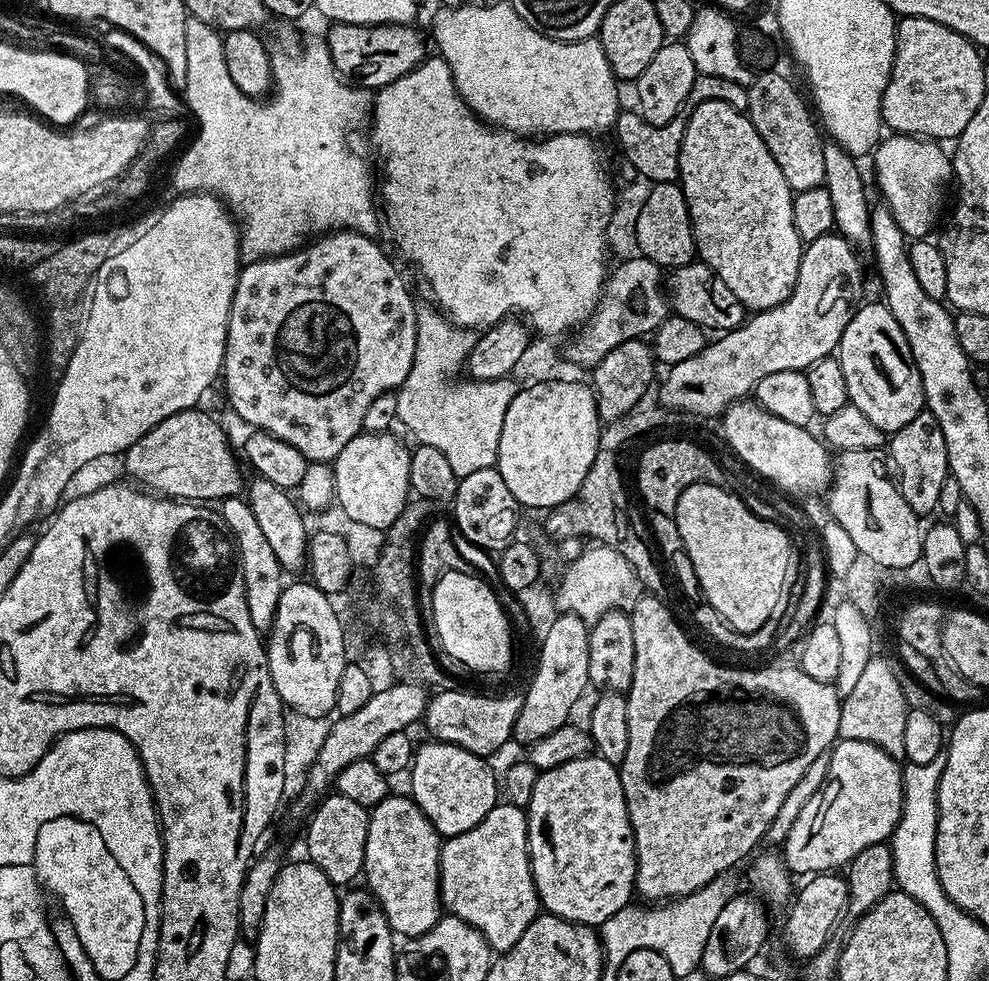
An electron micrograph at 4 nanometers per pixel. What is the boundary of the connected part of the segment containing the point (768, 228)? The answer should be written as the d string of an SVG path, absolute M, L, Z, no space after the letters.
M717 100L702 102L695 105L691 111L687 113L688 121L682 138L678 183L686 198L686 206L692 223L692 233L696 239L696 251L699 259L710 265L715 270L716 276L722 278L722 282L726 282L726 286L730 286L730 294L734 294L734 298L738 298L738 302L742 302L745 309L751 310L753 313L765 312L774 306L778 306L794 290L794 282L798 278L798 266L806 247L805 241L800 239L798 230L794 226L794 206L792 205L794 193L792 187L786 182L786 177L782 175L778 162L774 162L774 154L770 154L770 150L766 150L766 142L762 142L762 138L758 138L758 130L754 130L754 126L745 113L738 111L726 102L718 102Z

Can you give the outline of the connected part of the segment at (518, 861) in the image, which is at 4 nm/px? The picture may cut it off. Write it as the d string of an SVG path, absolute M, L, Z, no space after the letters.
M507 802L495 808L466 834L447 837L440 846L440 902L486 938L493 953L511 950L526 926L541 915L528 857L528 818L525 809Z

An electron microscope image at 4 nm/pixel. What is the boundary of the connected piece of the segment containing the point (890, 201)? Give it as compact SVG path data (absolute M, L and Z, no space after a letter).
M888 134L881 139L874 149L876 156L876 184L884 195L883 203L892 211L894 222L902 230L905 238L924 238L936 224L940 211L944 208L944 195L948 192L948 183L953 183L952 162L949 153L943 152L941 145L931 138Z

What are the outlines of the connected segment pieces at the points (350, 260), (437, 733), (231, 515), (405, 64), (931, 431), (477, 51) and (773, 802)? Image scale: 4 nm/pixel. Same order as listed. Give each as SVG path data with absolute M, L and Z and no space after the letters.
M326 232L309 239L292 252L283 252L280 256L266 256L262 260L245 263L240 269L240 277L236 280L232 309L228 315L222 369L222 384L224 380L224 388L228 391L228 404L236 411L238 419L249 424L249 429L269 432L274 434L274 438L282 438L282 442L290 442L290 446L294 446L294 450L301 452L309 462L327 464L335 460L342 446L346 446L350 438L360 435L370 402L374 402L378 394L396 392L403 384L406 374L410 374L410 366L414 362L418 306L412 302L412 296L408 293L399 270L392 265L391 258L375 244L376 242L371 237L363 236L361 232Z
M453 686L448 692L437 691L429 699L422 724L428 727L427 735L431 739L457 744L488 758L491 752L498 751L507 740L513 739L512 731L520 713L520 701L519 695L479 696L476 692L459 692L459 687Z
M240 496L228 497L223 501L222 515L224 526L236 545L240 573L244 579L244 597L250 610L250 622L254 622L254 626L262 634L267 633L278 610L278 598L286 587L286 573L281 568L278 558L274 558L274 549L267 544L266 537L258 526L258 518L254 518L254 510L250 510L247 499Z
M333 23L326 35L330 58L336 67L336 73L347 80L353 88L379 90L390 82L402 78L411 68L417 68L426 58L424 40L415 32L415 27L407 24L338 24Z
M921 414L906 422L906 426L902 426L900 431L895 433L893 440L896 441L892 444L890 460L898 477L902 498L906 498L906 506L910 506L916 516L927 518L939 506L940 499L944 496L944 483L947 485L950 480L942 430L933 416Z
M464 2L458 8L443 6L437 8L437 12L432 16L432 36L436 39L437 46L444 48L440 50L442 50L445 62L450 66L458 94L481 120L497 128L505 128L507 132L515 132L517 136L525 138L543 138L557 136L563 132L588 130L584 128L593 128L594 131L600 132L603 128L611 129L615 125L616 117L622 111L622 105L620 105L621 85L615 74L612 73L610 62L606 62L606 54L602 50L599 39L555 40L549 36L543 36L541 32L531 28L506 2L500 2L500 4L468 4L468 2Z
M656 594L641 595L639 602L630 609L630 617L634 632L634 672L633 680L626 693L626 703L628 706L628 729L630 730L630 742L626 742L626 758L622 758L622 762L618 766L620 769L620 777L622 778L622 794L626 794L626 810L630 814L630 826L634 834L634 842L636 843L636 892L644 895L648 902L665 902L675 900L677 897L690 895L699 888L705 887L712 879L718 878L723 872L732 872L743 856L751 857L753 855L752 847L756 843L764 840L766 830L774 822L774 814L778 814L778 809L782 807L782 802L786 798L786 794L790 794L790 789L798 783L798 778L802 778L802 773L810 766L810 762L814 762L814 758L818 758L818 754L829 751L837 743L839 737L839 712L842 697L836 690L835 683L827 684L826 682L817 682L814 678L810 678L810 674L806 674L799 666L792 668L727 668L724 664L715 664L698 645L692 644L692 640L686 633L680 629L678 621L672 617L672 612L666 605L660 601L661 597Z

